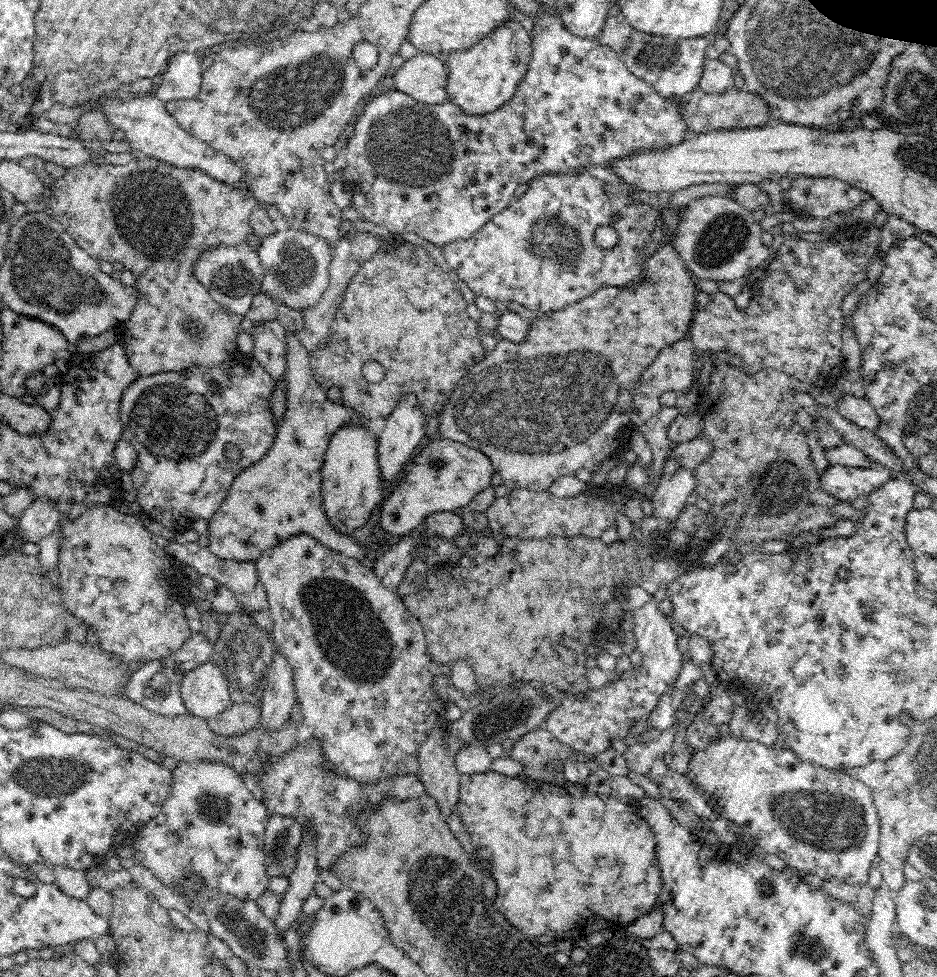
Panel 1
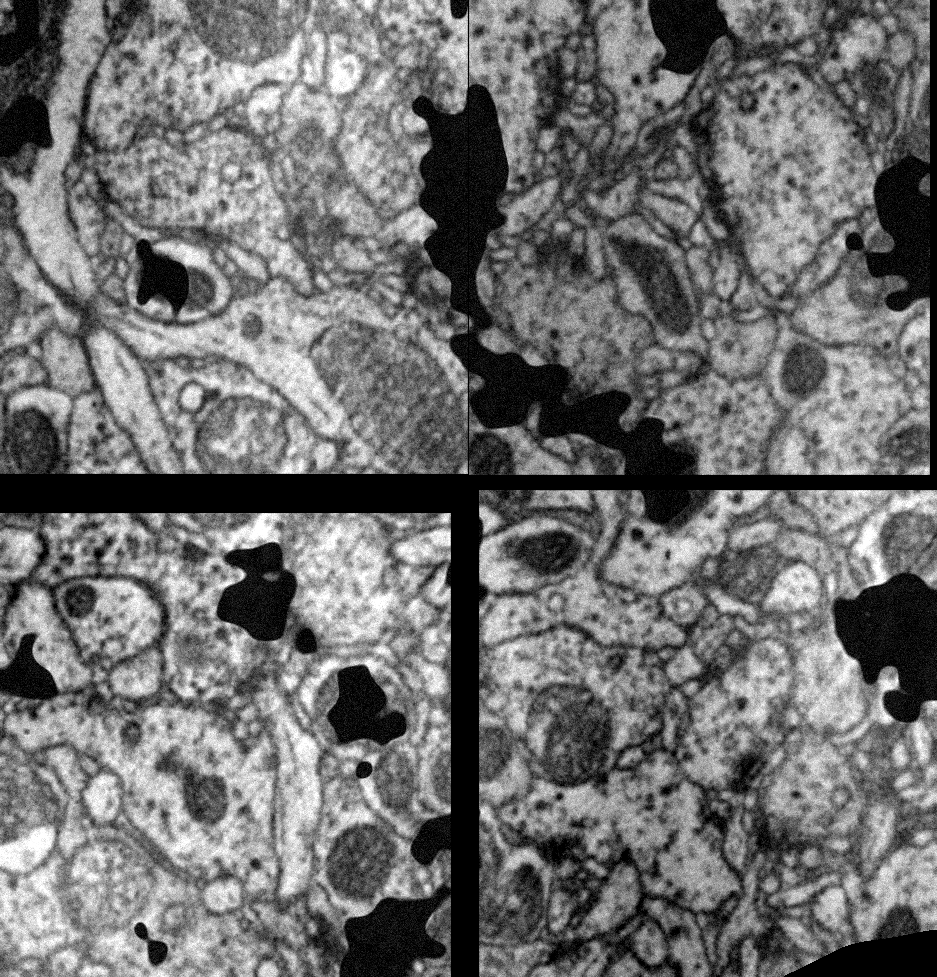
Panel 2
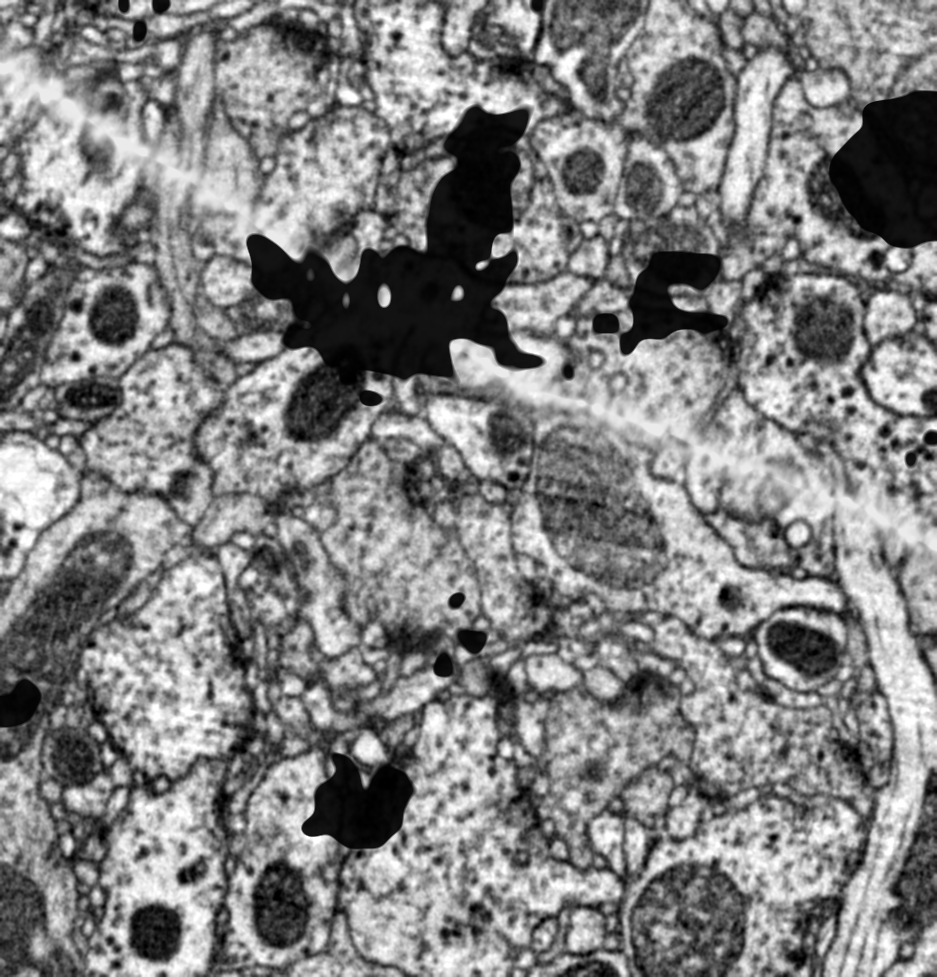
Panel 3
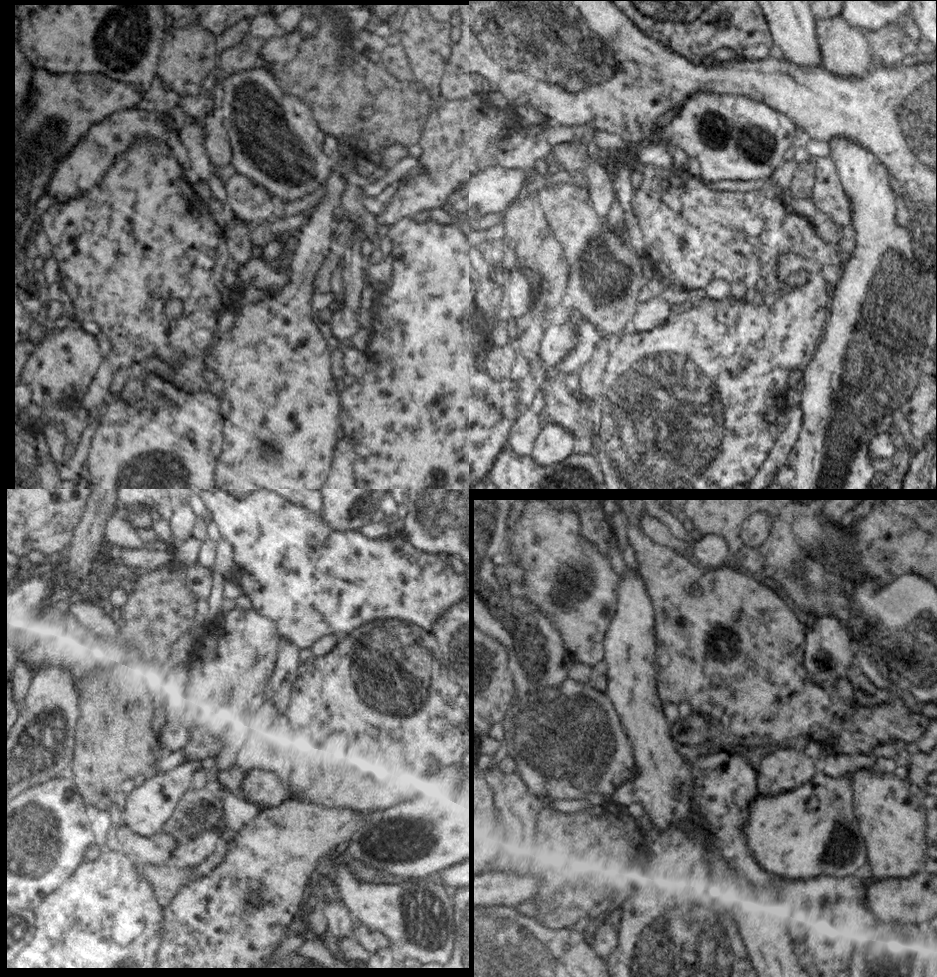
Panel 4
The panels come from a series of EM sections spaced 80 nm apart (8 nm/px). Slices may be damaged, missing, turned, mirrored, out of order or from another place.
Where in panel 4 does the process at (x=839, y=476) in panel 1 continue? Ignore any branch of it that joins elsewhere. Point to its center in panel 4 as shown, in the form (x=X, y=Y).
(x=556, y=343)

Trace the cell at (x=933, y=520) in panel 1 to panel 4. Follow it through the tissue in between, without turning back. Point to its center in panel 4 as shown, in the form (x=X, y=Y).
(x=554, y=443)

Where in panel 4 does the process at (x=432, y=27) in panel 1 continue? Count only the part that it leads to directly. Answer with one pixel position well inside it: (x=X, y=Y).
(x=890, y=818)

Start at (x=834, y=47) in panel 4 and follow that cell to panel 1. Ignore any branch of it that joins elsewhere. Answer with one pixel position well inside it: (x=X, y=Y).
(x=702, y=112)

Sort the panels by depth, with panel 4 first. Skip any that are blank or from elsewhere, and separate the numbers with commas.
4, 2, 3, 1

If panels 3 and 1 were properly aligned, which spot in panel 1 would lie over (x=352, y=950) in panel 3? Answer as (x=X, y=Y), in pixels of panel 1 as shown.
(x=884, y=761)

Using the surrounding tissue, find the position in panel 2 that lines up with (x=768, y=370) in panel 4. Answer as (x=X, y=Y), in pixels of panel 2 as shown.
(x=143, y=48)

